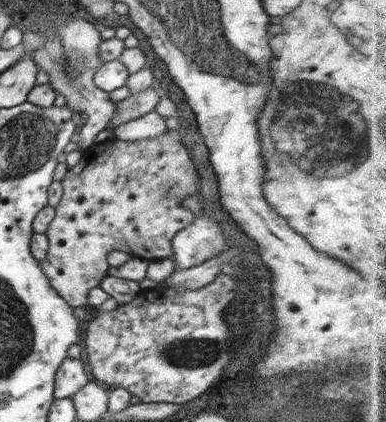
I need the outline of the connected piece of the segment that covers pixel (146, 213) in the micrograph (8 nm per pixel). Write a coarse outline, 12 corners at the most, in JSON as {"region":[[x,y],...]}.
{"region":[[175,131],[86,150],[40,265],[71,307],[110,252],[172,256],[197,173]]}

